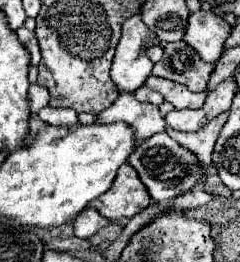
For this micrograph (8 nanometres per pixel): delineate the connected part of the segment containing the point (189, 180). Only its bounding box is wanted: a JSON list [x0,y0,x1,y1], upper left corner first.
[129,132,207,204]

